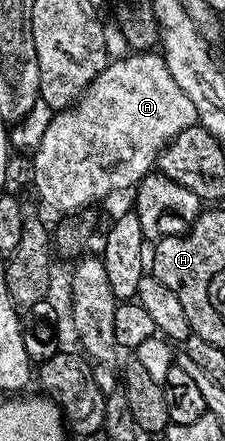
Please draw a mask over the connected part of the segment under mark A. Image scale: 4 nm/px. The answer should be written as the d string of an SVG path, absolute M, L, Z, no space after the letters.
M149 51L126 55L106 65L75 107L55 112L40 137L32 163L32 181L43 203L61 214L87 208L113 191L131 190L155 168L159 153L170 140L199 122L196 107L172 79L163 54Z

